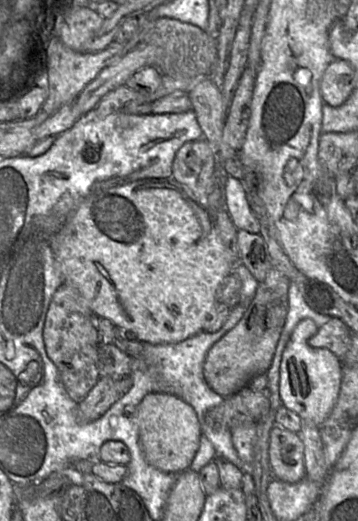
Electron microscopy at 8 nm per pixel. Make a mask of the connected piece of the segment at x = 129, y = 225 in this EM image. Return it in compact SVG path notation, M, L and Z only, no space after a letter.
M171 177L141 179L106 189L93 190L80 202L57 234L53 242L53 250L60 266L63 283L77 289L96 316L108 319L117 328L125 329L133 333L140 342L149 344L178 343L203 331L208 314L217 304L217 290L224 278L234 270L234 264L214 223L214 216L198 203L198 199L188 189Z

